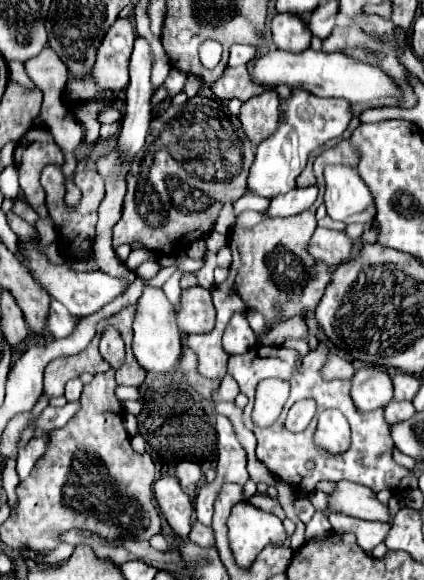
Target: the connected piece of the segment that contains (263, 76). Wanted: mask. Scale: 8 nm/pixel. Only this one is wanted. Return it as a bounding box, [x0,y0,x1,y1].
[250,48,400,102]

